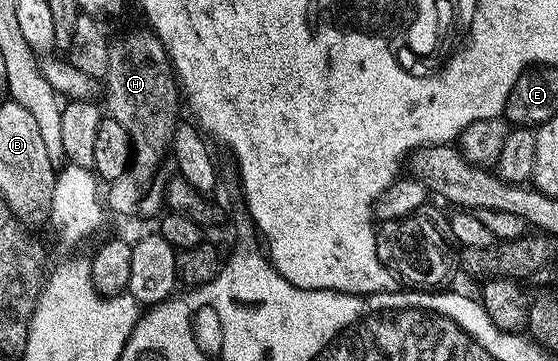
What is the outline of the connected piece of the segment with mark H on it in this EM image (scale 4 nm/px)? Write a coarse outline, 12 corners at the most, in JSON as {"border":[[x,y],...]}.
{"border":[[152,29],[109,38],[108,117],[129,167],[108,209],[145,218],[175,174],[179,83]]}

